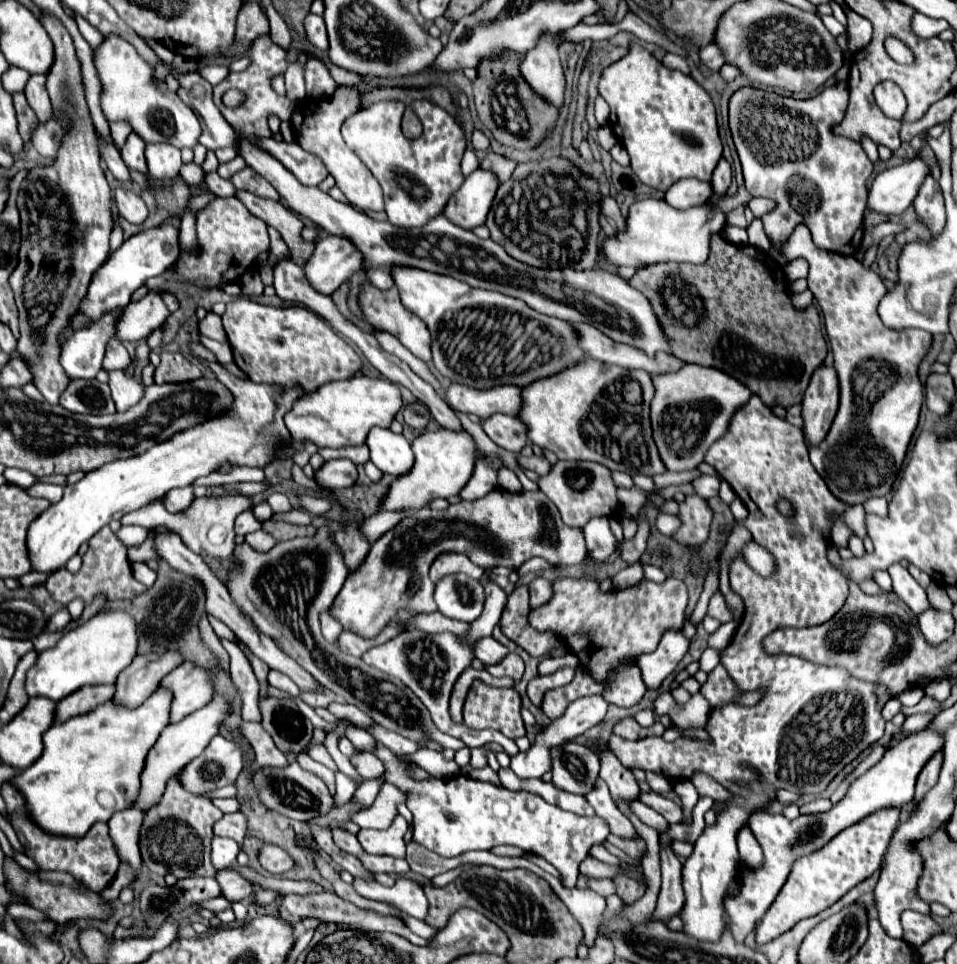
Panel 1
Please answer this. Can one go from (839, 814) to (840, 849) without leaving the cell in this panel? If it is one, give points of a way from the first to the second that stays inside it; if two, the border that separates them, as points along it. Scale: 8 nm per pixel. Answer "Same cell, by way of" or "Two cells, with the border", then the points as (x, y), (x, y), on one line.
Two cells, with the border (802, 858), (822, 849), (831, 840), (835, 840), (838, 833), (844, 832), (844, 829), (860, 823), (860, 821), (867, 819), (872, 813), (879, 812)

